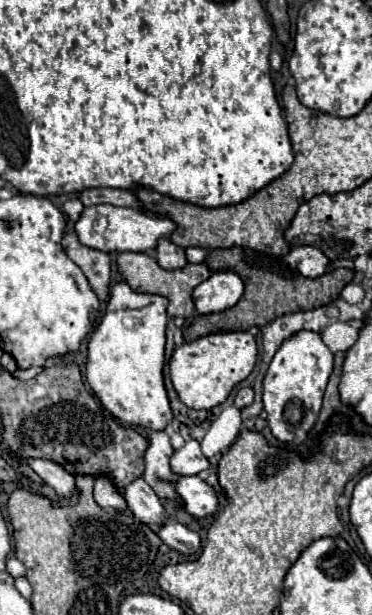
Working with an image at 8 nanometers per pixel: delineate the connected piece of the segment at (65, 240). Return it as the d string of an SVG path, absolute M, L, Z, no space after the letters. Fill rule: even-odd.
M66 233L62 237L62 247L66 255L84 271L92 289L102 301L108 301L110 293L110 253L84 247L76 233Z

